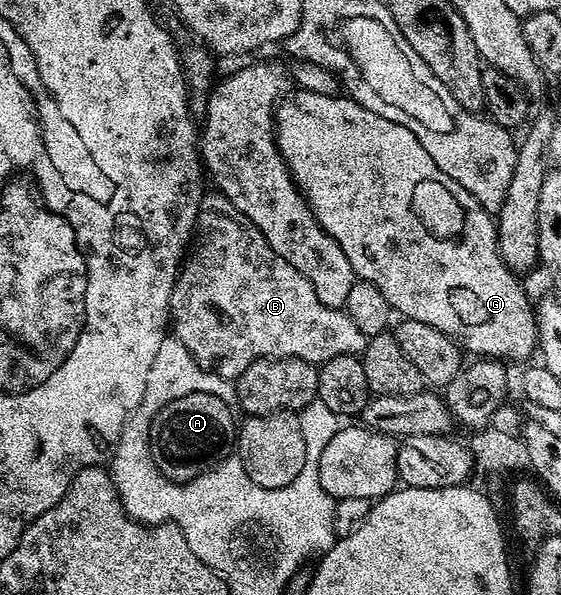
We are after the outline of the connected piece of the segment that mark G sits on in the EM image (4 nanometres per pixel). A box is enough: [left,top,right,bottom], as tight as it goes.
[275,91,539,361]

